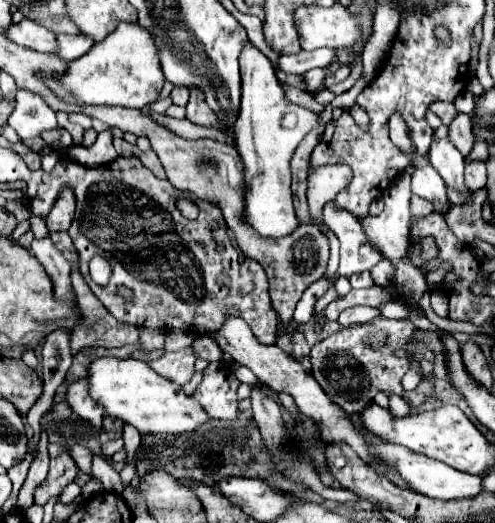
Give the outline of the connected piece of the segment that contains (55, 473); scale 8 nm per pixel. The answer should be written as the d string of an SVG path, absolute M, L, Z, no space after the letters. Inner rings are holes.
M51 444L49 474L45 482L39 484L35 490L35 504L45 506L53 496L61 496L63 490L75 480L75 476L77 476L77 466L71 460L67 448L59 444Z

